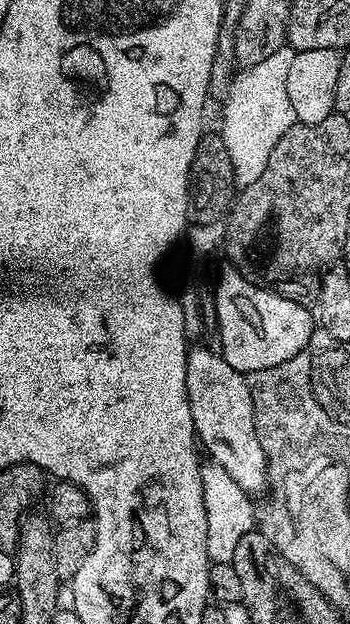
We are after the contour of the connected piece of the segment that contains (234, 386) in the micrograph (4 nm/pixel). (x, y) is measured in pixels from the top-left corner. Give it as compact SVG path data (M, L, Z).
M203 344L187 352L187 395L193 424L206 457L221 464L237 484L252 496L268 489L267 457L261 448L250 381L223 359L222 353L206 350Z

